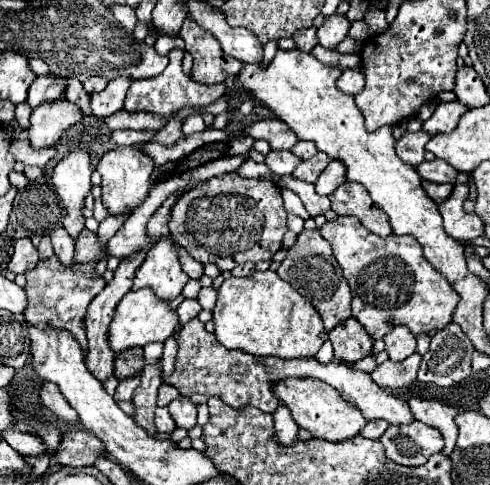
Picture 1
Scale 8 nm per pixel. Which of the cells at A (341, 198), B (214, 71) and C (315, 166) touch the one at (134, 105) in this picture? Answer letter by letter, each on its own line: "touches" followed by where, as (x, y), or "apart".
A: apart
B: touches (203, 83)
C: apart

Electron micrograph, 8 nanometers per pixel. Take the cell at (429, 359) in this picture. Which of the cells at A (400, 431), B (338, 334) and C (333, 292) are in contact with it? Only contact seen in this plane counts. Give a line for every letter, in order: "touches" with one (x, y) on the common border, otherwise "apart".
A: apart
B: apart
C: apart

